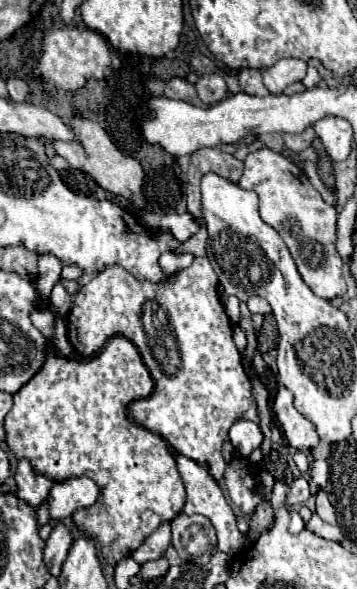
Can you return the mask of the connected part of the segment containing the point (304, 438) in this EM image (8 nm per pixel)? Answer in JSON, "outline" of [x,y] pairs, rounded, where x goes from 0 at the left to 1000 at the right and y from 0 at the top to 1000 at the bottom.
{"outline":[[[796,655],[779,659],[779,669],[770,671],[762,683],[762,698],[770,703],[770,713],[782,720],[796,737],[812,744],[812,757],[835,764],[874,764],[891,757],[891,740],[880,720],[846,706],[824,686],[818,686],[818,666],[807,666]]]}

